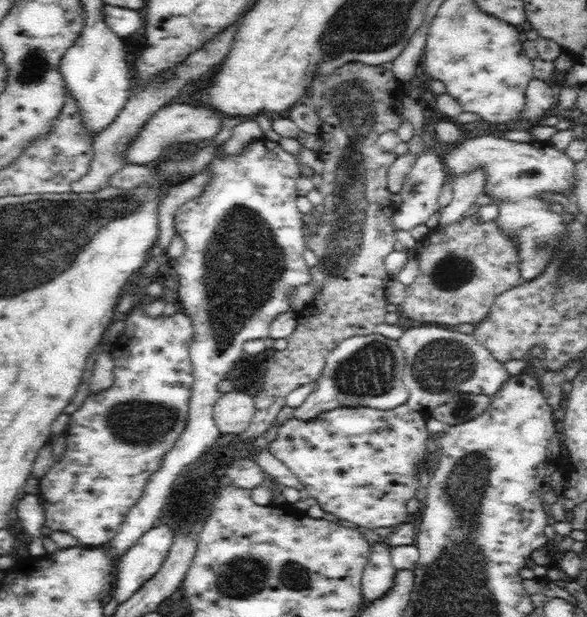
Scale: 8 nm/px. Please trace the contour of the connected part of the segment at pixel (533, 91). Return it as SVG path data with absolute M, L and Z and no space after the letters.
M533 78L529 81L525 90L525 101L523 112L517 120L529 122L529 120L538 120L553 106L555 94L551 91L551 86L545 80Z

